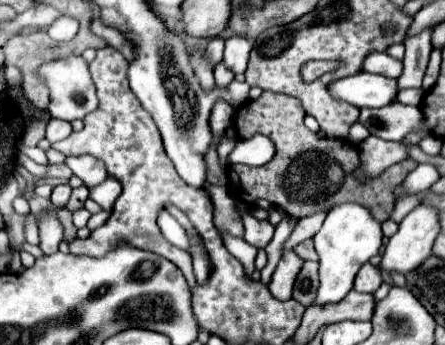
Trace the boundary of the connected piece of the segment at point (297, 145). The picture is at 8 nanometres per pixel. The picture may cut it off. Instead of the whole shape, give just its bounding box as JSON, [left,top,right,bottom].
[228,91,418,223]

